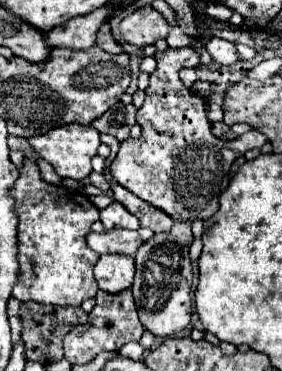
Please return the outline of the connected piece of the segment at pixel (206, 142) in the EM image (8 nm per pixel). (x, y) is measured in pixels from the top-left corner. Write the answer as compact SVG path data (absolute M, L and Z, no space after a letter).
M192 46L178 48L178 50L168 48L164 52L156 52L154 58L158 64L156 64L156 70L150 74L150 86L146 88L146 100L142 108L138 108L138 118L136 118L138 124L142 126L142 134L138 140L124 140L120 144L118 156L110 164L110 172L112 172L112 178L120 186L128 188L132 194L150 202L152 206L164 210L174 220L194 220L194 218L204 220L216 214L218 210L218 192L222 194L228 186L226 174L230 172L232 162L246 150L262 148L266 144L266 136L262 136L262 132L258 130L250 130L238 136L238 140L234 140L230 146L230 142L224 142L210 132L210 122L206 120L206 112L204 112L206 100L192 94L178 78L180 68L200 64L200 54Z

